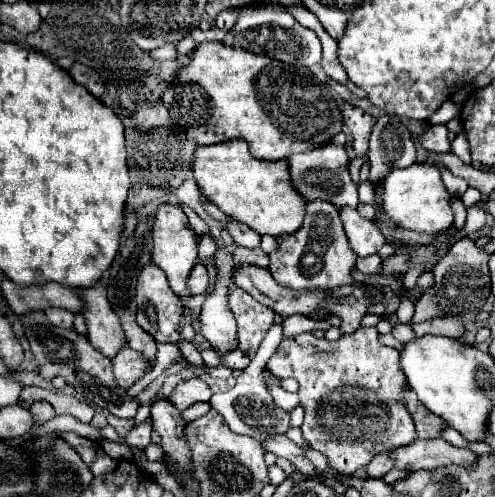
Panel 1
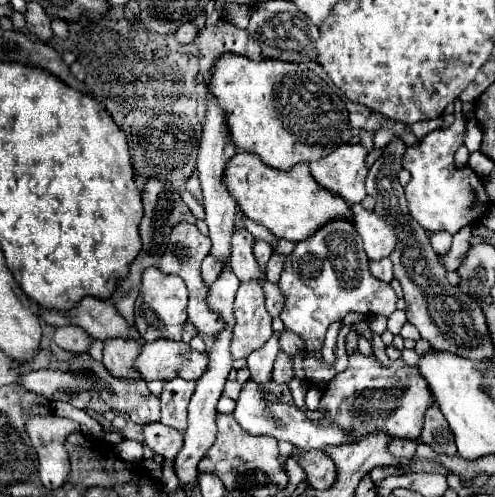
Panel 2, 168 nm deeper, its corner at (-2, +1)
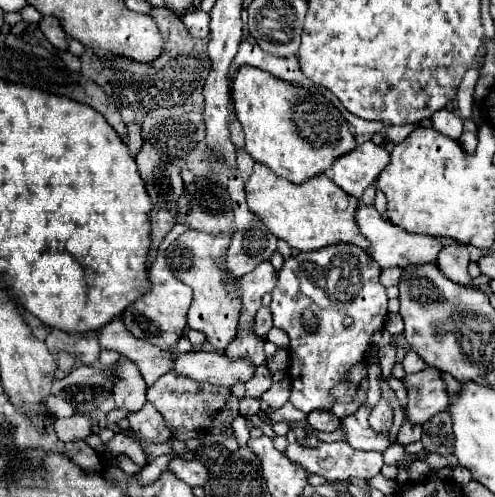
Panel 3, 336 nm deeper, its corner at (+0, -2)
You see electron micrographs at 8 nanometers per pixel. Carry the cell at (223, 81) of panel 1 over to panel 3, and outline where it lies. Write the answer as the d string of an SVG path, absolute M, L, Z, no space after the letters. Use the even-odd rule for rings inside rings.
M242 65L232 81L230 97L234 101L234 113L246 135L246 153L254 161L270 167L274 175L292 183L302 183L326 171L336 157L356 147L342 103L328 89L322 89L320 93L316 89L298 87L276 79L258 67Z

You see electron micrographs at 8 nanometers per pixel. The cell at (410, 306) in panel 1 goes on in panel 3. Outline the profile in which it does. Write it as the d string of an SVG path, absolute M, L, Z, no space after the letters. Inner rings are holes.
M388 313L386 323L384 323L384 329L386 329L390 335L402 333L402 317L400 317L398 313Z

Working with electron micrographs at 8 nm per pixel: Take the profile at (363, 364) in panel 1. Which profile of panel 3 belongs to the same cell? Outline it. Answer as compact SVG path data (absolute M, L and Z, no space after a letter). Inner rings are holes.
M424 369L418 375L406 375L404 385L412 381L412 395L406 405L406 419L414 425L424 425L432 415L446 411L448 393L438 375L438 369Z

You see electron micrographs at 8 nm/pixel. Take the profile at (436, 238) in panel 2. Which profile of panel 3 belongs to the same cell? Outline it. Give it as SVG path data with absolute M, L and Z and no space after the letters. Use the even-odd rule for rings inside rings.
M460 243L460 245L446 245L440 253L438 253L438 267L442 269L442 273L462 285L470 285L470 277L468 277L468 249Z

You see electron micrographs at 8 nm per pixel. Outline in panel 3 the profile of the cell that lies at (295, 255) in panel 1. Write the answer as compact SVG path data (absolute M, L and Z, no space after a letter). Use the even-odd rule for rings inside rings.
M336 243L322 247L318 251L306 251L298 253L296 257L290 257L284 261L282 269L278 271L278 283L272 289L272 303L270 311L274 315L274 327L284 329L290 337L290 383L292 383L292 393L290 393L290 403L304 411L310 413L314 409L330 409L336 399L330 397L330 389L344 381L344 373L358 361L362 361L364 351L372 345L372 333L384 329L384 319L388 315L388 297L386 289L378 281L380 277L380 267L372 263L372 259L366 255L364 249L352 245L352 243ZM312 309L316 317L316 329L308 331L302 323L302 311ZM346 317L352 317L352 325L346 327L342 321Z

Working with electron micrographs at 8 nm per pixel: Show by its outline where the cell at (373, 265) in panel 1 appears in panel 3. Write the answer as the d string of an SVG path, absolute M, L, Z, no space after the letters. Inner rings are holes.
M390 267L390 269L382 269L380 273L380 283L384 287L390 287L390 285L398 285L400 281L400 269L398 267Z

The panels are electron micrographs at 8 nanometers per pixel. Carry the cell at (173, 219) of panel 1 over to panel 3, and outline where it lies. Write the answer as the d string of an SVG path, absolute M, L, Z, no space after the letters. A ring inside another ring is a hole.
M188 229L164 253L176 279L190 285L194 291L194 301L188 311L188 327L202 331L208 343L218 351L222 351L232 341L232 335L236 335L236 319L240 315L240 303L236 303L236 299L228 299L228 291L224 291L224 283L232 279L222 271L222 255L228 243L230 235L208 235L204 231Z

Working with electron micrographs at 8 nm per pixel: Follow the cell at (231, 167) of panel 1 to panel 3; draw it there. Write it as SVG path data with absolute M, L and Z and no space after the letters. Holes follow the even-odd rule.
M254 163L254 173L246 183L246 199L250 211L260 217L268 231L298 251L316 251L340 241L350 241L368 249L368 239L364 239L354 221L358 199L340 191L340 187L336 187L336 183L332 183L324 173L294 185L288 179L272 175L272 171L262 163Z

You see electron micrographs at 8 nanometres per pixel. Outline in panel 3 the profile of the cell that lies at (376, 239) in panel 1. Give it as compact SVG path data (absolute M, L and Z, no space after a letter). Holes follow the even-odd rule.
M360 205L358 207L358 211L356 211L356 223L358 223L360 231L366 235L366 239L370 241L370 247L368 247L370 259L374 263L378 263L382 269L386 269L386 267L406 267L410 263L436 261L436 257L438 257L438 253L442 249L442 243L438 243L434 237L408 233L408 231L392 225L372 205Z

